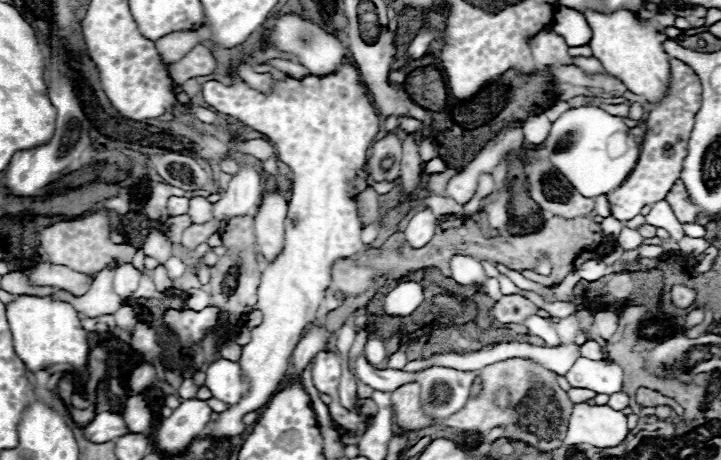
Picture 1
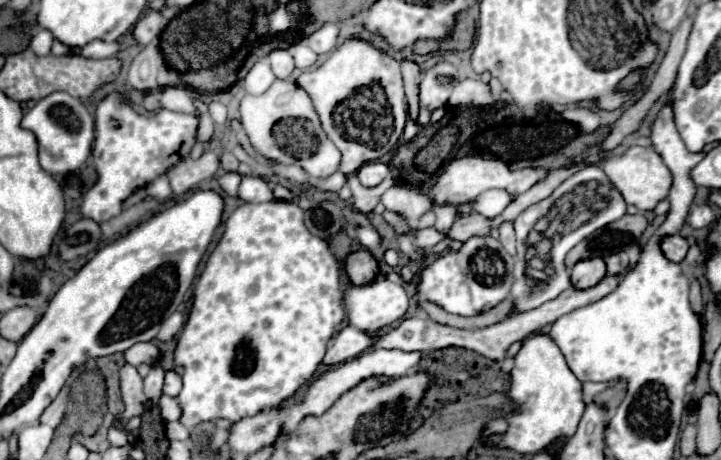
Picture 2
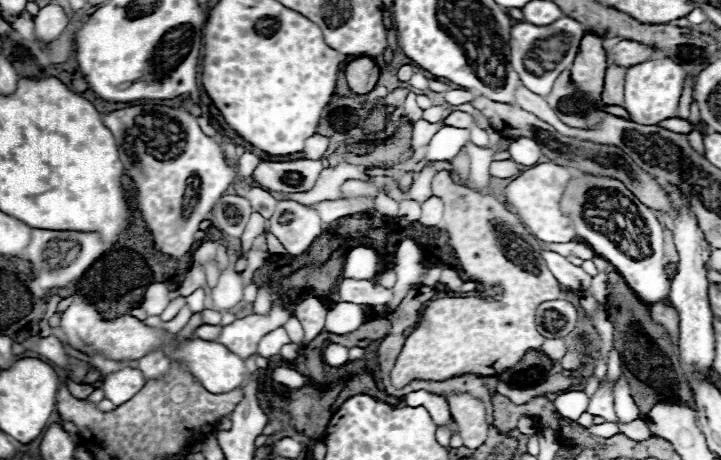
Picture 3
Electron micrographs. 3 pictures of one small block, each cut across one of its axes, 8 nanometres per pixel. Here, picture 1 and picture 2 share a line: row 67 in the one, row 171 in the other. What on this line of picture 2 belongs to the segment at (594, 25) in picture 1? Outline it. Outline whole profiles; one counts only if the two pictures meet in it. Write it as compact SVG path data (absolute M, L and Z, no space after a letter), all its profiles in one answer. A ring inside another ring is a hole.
M630 146L628 152L624 152L620 156L606 158L600 164L600 168L604 170L604 174L608 174L610 182L616 186L616 190L620 190L622 198L626 200L626 204L634 204L642 212L654 210L654 206L668 196L668 190L672 186L670 170L662 162L660 154L656 154L656 150L652 150L652 148Z

